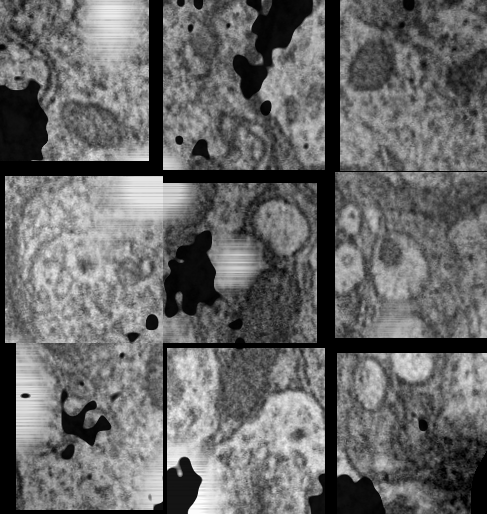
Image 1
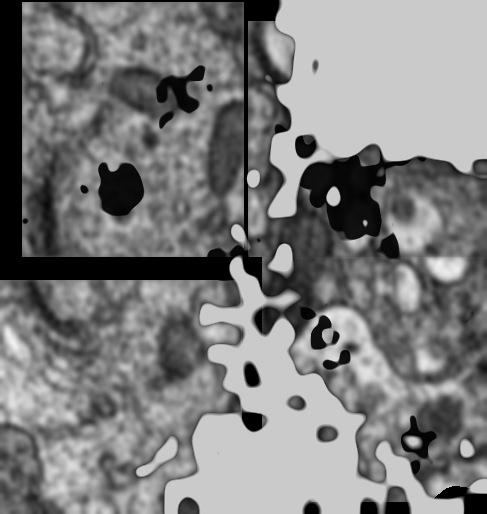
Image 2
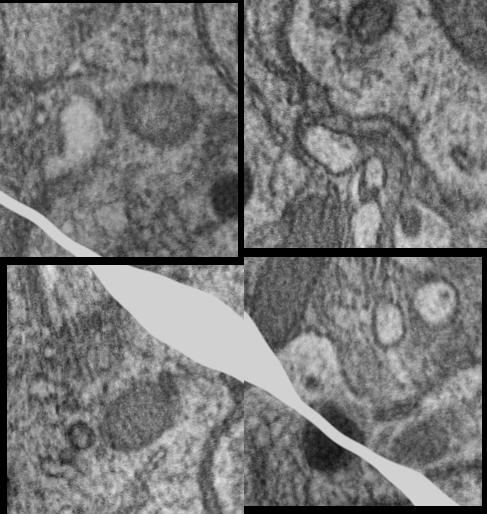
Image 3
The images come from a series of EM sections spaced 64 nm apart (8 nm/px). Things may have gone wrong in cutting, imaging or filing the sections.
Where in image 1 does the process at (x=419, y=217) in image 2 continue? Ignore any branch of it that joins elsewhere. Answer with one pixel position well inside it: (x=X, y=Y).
(x=398, y=269)

